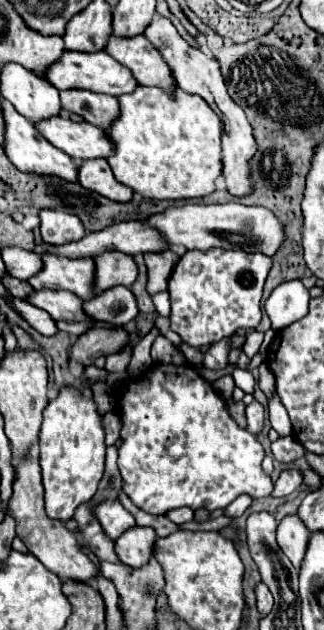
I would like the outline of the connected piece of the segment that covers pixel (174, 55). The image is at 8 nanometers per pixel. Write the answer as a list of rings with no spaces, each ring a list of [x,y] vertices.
[[[158,16],[144,32],[144,36],[162,52],[162,56],[166,58],[168,66],[172,68],[172,74],[176,78],[178,88],[182,88],[184,92],[202,96],[206,100],[206,104],[220,116],[222,122],[222,162],[224,162],[224,182],[226,182],[226,190],[232,196],[248,196],[250,192],[254,192],[254,184],[250,180],[250,160],[256,152],[256,140],[252,134],[252,126],[244,114],[244,110],[230,98],[230,94],[226,92],[226,84],[224,78],[220,74],[220,66],[216,60],[210,60],[206,54],[202,54],[202,50],[188,46],[188,42],[176,32],[176,28],[172,26],[170,20]]]

